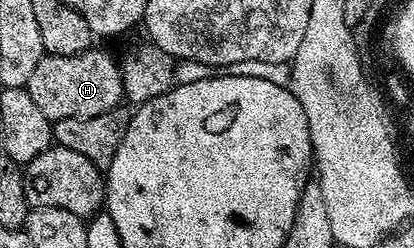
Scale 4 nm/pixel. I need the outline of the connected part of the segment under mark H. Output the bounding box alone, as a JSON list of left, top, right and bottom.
[26,47,125,122]

